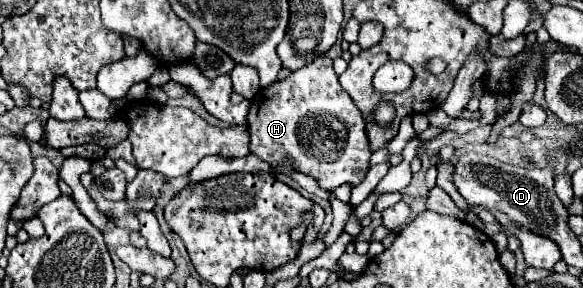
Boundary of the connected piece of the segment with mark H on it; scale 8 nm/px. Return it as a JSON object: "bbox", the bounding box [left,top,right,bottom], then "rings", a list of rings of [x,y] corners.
{"bbox":[248,55,370,191],"rings":[[[322,55],[310,65],[298,69],[296,73],[288,75],[282,81],[276,81],[270,87],[264,87],[256,93],[256,97],[250,101],[250,113],[248,113],[248,131],[250,131],[250,151],[260,157],[262,161],[272,165],[272,171],[276,171],[276,165],[280,159],[290,155],[294,159],[294,169],[306,175],[312,175],[318,179],[320,187],[324,191],[336,189],[342,183],[358,185],[366,171],[370,161],[370,149],[368,149],[368,137],[366,137],[366,121],[360,109],[354,105],[352,97],[340,87],[338,75],[334,73],[332,59]]]}

